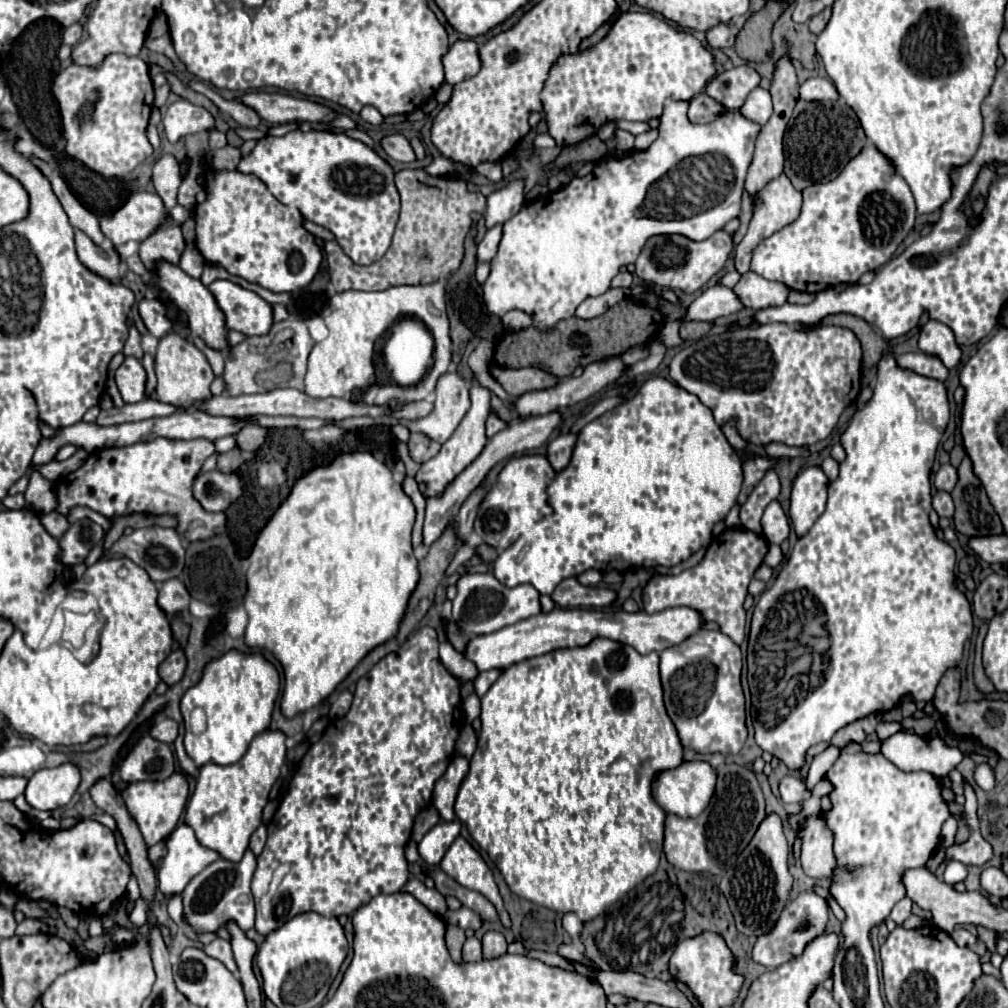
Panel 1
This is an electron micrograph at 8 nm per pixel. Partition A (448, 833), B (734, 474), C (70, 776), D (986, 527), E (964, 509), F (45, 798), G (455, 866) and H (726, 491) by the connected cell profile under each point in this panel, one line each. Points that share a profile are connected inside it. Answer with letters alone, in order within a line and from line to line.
A
B H
C F
D E
G

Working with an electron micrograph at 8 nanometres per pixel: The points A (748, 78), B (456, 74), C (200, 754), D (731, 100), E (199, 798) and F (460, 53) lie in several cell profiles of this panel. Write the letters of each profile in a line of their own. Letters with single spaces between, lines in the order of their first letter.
A D
B F
C
E

